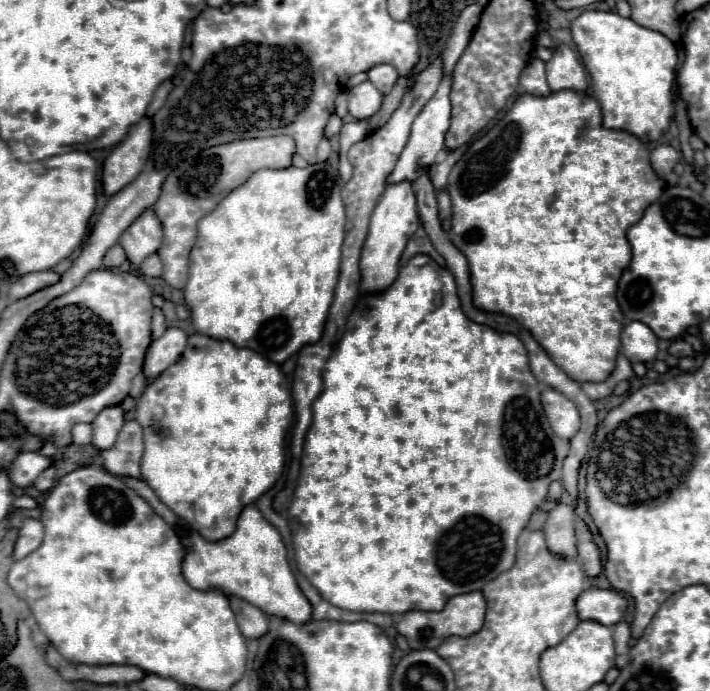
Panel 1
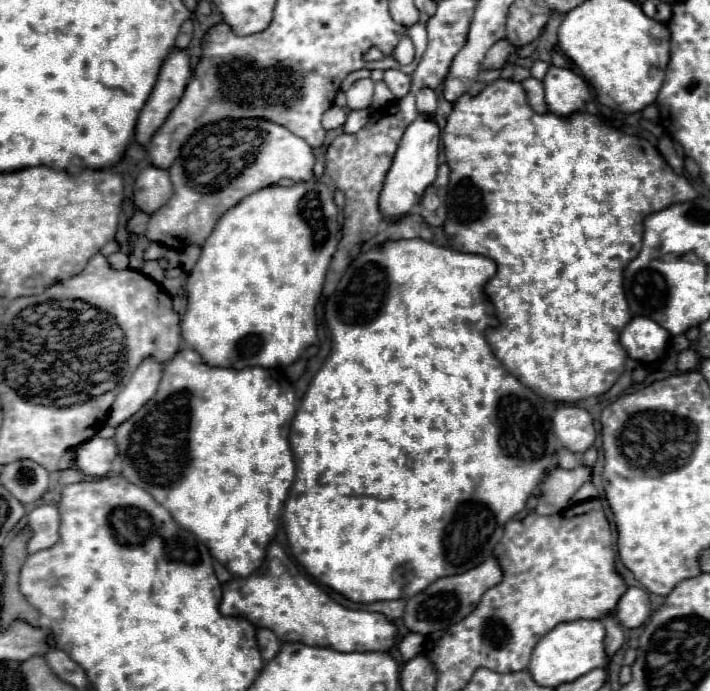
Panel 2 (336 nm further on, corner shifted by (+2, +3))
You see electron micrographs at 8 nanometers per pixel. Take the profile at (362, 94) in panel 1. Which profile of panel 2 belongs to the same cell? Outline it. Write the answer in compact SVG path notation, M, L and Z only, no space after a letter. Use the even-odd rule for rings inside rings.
M370 78L358 80L352 84L352 88L346 92L348 98L348 108L350 110L362 110L368 108L374 96L374 82Z

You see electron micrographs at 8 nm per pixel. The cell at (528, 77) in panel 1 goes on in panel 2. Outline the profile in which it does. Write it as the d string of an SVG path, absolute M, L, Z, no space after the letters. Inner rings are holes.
M530 76L530 78L526 78L526 80L522 82L522 86L526 88L528 104L530 104L536 112L546 112L548 106L546 106L546 102L544 102L544 86L542 86L542 82Z

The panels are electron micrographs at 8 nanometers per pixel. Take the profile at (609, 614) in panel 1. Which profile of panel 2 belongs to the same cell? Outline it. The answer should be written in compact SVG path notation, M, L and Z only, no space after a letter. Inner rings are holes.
M628 588L618 604L616 604L616 618L624 628L638 628L650 616L650 598L642 588Z

